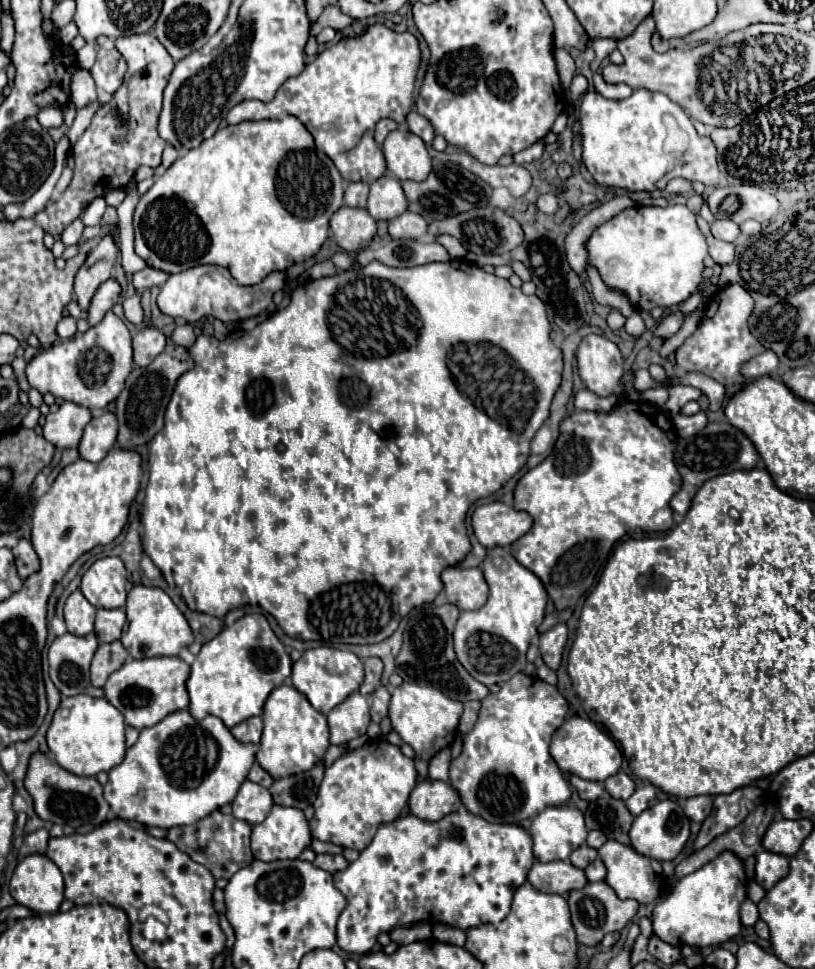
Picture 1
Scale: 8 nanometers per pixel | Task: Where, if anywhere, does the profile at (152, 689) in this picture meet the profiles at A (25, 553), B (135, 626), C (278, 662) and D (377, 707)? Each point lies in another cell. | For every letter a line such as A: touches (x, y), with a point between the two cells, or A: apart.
A: apart
B: touches (154, 656)
C: touches (186, 687)
D: apart

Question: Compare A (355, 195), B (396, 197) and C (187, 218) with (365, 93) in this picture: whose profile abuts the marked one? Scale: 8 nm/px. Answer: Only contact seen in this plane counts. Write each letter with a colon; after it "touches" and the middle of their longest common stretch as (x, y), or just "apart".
A: touches (358, 181)
B: touches (377, 179)
C: touches (307, 131)

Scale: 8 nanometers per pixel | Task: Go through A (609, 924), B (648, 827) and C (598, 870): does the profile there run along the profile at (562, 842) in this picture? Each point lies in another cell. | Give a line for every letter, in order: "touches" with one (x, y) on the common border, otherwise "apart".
A: apart
B: apart
C: apart

